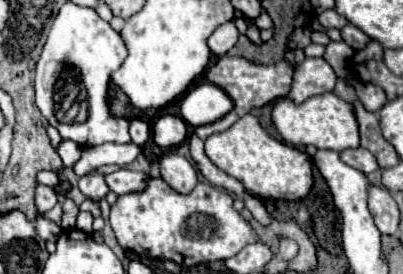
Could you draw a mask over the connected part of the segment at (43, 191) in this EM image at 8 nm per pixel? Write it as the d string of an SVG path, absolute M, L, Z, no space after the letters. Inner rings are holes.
M39 184L35 190L35 206L37 206L37 214L45 214L49 212L53 206L57 204L57 194L53 188Z

